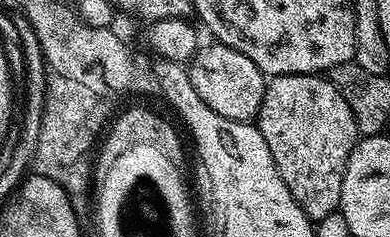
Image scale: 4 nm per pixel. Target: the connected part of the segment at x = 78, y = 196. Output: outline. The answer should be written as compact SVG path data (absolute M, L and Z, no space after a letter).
M56 79L50 83L45 107L42 114L42 124L35 138L35 150L32 154L34 173L51 178L66 190L76 216L84 219L89 198L90 171L76 166L93 140L94 124L88 122L97 102L96 95L90 95L83 84L71 84L66 79Z

